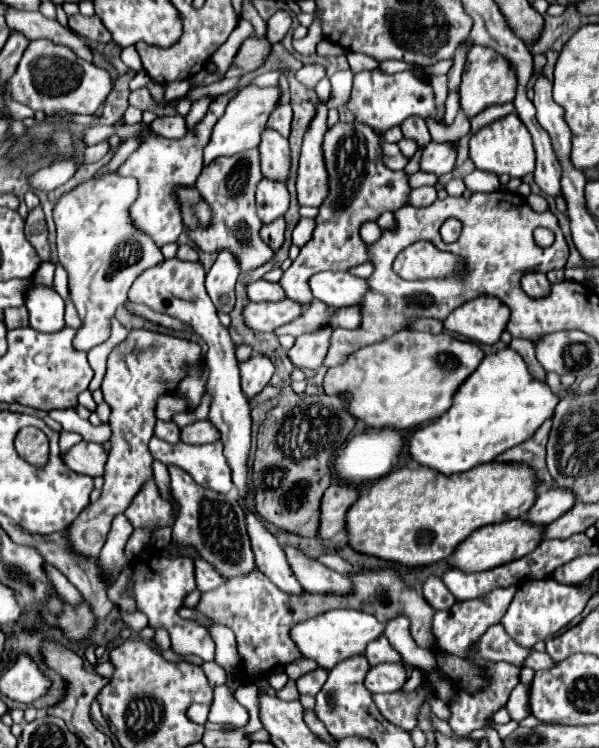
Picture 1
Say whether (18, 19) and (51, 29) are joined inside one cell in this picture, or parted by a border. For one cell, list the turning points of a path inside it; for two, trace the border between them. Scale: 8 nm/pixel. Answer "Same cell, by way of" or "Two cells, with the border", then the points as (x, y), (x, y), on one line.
Same cell, by way of (38, 20)

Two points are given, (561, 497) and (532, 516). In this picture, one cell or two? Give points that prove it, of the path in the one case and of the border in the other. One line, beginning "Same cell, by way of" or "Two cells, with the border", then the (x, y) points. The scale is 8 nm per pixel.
Same cell, by way of (542, 517)

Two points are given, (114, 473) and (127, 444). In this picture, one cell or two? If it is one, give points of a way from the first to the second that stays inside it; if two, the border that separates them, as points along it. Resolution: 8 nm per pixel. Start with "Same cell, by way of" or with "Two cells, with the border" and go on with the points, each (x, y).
Same cell, by way of (113, 458)

